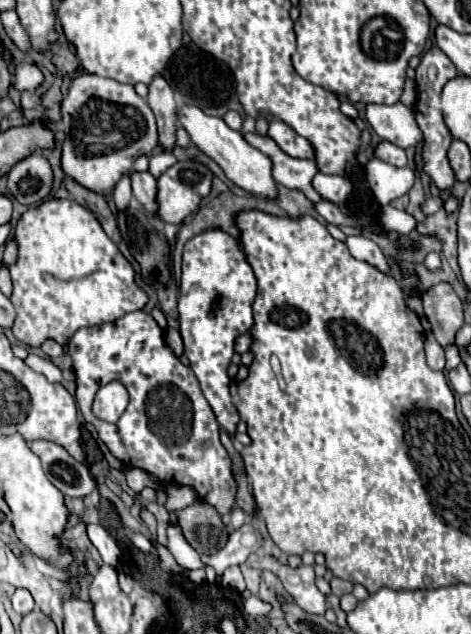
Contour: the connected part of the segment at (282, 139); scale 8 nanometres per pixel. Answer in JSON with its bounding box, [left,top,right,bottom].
[267,119,315,159]

